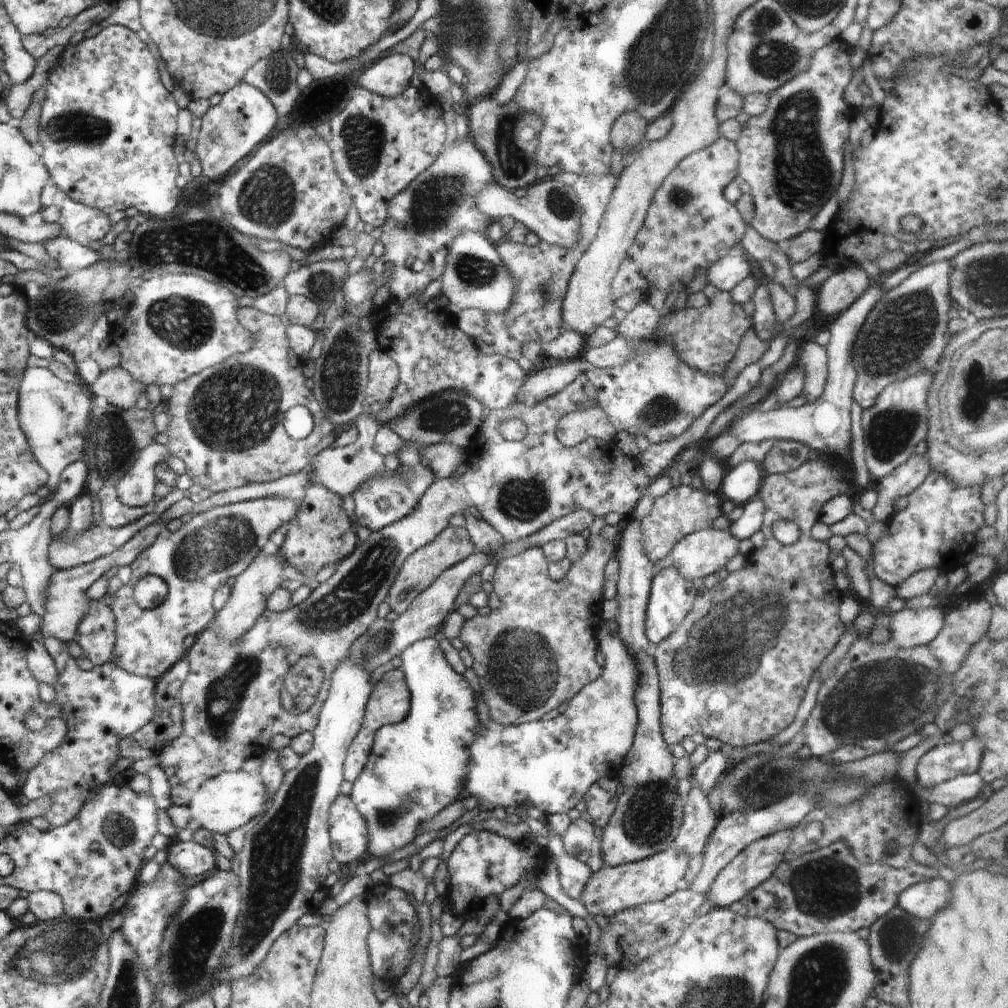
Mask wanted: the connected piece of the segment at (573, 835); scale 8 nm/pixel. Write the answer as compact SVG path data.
M584 819L572 820L563 841L564 851L572 858L586 863L591 856L591 845L596 840L595 827Z

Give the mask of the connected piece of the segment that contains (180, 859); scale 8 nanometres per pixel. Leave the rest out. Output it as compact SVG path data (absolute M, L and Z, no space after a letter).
M173 839L171 845L167 849L167 861L182 876L202 876L208 874L216 868L216 850L205 848L195 841L180 841Z

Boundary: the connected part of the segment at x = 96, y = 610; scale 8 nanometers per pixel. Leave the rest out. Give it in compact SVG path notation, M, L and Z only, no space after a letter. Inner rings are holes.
M103 599L90 600L88 614L80 622L74 640L92 664L101 665L110 660L116 644L116 622L111 608Z

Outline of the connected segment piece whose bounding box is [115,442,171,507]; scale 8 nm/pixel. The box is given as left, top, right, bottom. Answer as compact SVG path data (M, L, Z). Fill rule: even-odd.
M158 442L146 446L134 466L120 478L115 486L118 489L119 499L129 507L143 507L155 499L156 466L170 457L167 445Z

